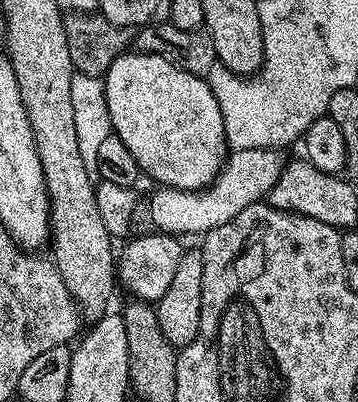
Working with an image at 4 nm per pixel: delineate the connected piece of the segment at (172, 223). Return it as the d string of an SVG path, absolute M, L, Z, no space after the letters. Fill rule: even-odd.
M279 148L231 150L219 170L219 175L211 181L210 186L197 190L156 189L156 194L152 196L151 203L147 206L147 214L155 225L152 227L156 231L176 236L184 236L183 234L206 236L209 231L219 226L230 227L255 208L250 206L262 203L266 199L273 184L277 182L277 176L281 176L283 171L285 165L283 154L284 151Z

